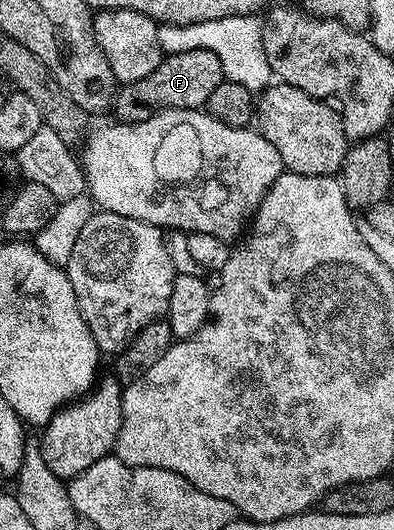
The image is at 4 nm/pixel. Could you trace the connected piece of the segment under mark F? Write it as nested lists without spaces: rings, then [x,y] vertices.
[[[195,50],[165,54],[155,72],[143,76],[143,80],[124,83],[118,89],[111,110],[117,113],[117,122],[142,122],[164,110],[201,110],[224,78],[215,52]]]

